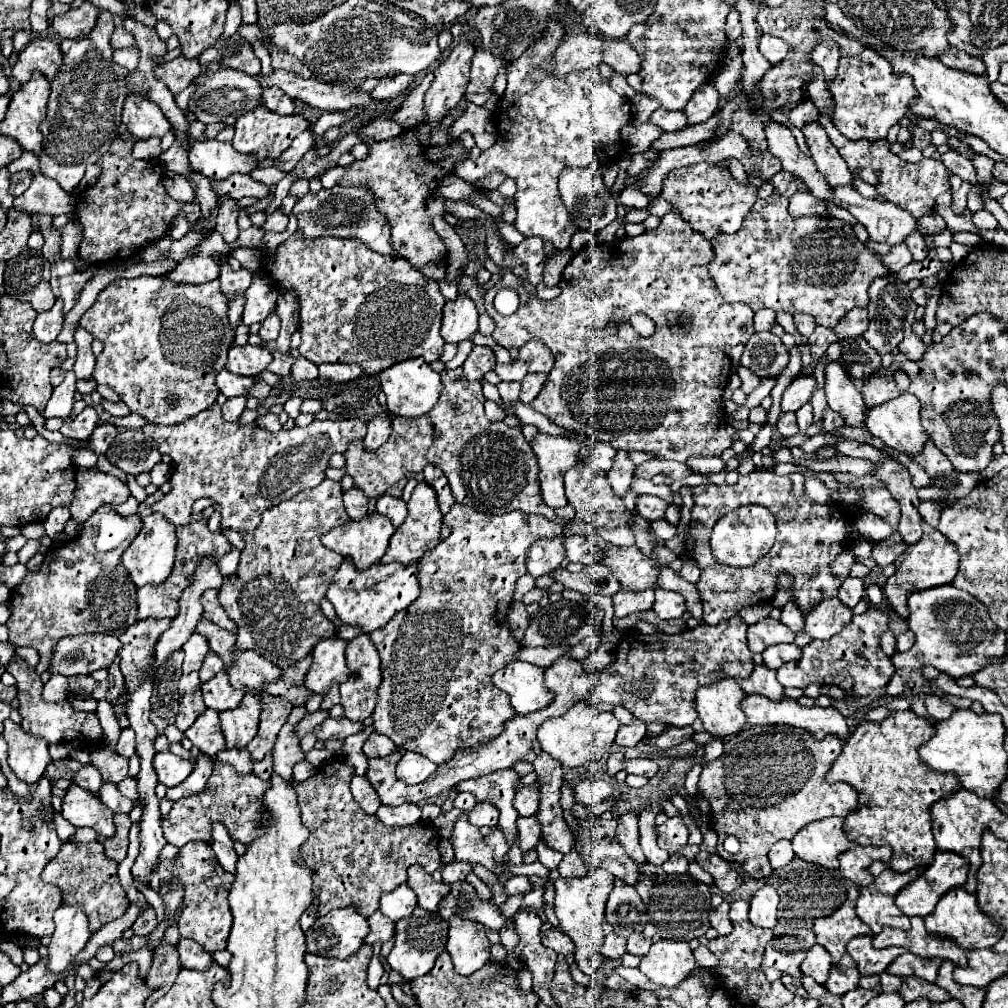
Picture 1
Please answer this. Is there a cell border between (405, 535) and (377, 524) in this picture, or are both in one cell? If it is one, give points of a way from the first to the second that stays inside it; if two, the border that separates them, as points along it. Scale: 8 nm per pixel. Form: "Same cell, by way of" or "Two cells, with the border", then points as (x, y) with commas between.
Two cells, with the border (380, 562), (380, 560), (383, 558), (383, 555), (385, 554), (385, 551), (387, 551), (389, 541), (391, 540), (393, 533), (395, 533), (396, 528)

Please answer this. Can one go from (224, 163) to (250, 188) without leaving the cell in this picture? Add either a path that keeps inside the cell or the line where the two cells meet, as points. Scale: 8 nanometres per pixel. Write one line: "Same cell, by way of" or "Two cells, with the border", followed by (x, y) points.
Two cells, with the border (209, 178), (214, 179), (215, 181), (220, 181), (221, 179), (229, 178), (229, 175), (232, 174), (250, 174)

